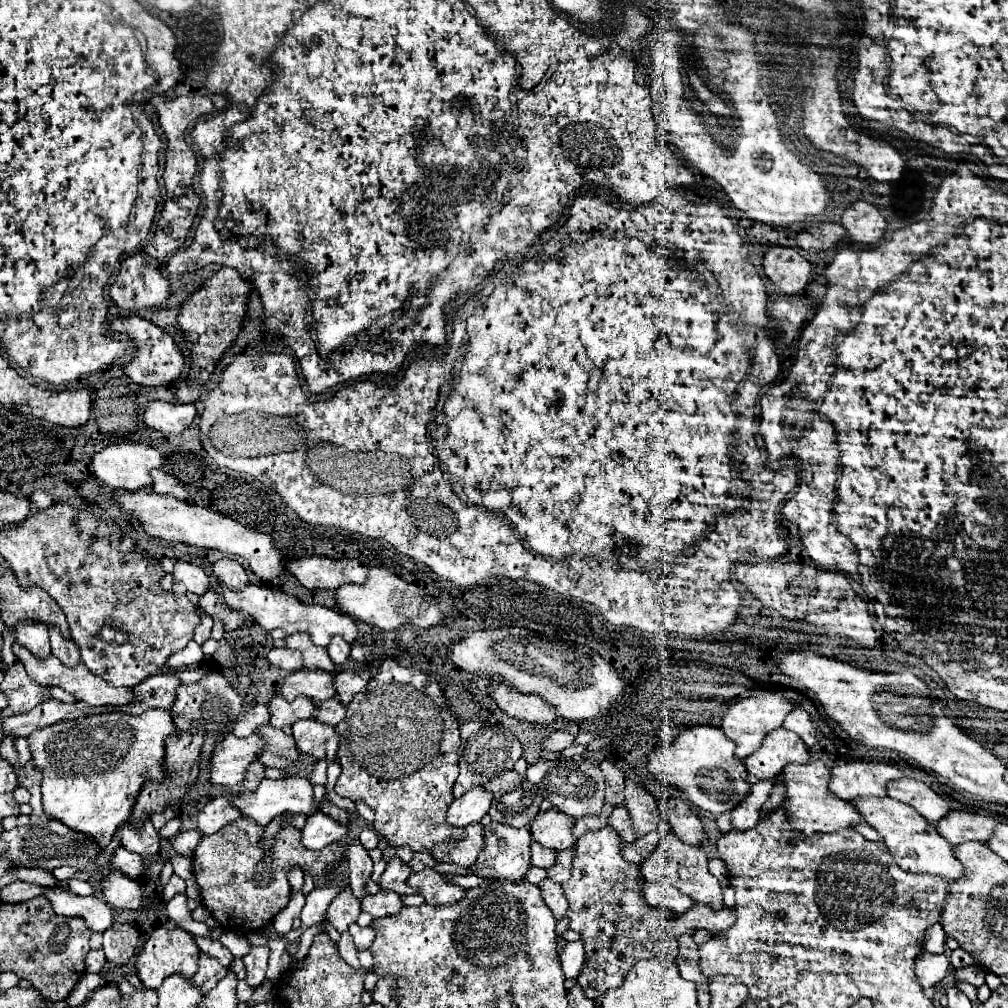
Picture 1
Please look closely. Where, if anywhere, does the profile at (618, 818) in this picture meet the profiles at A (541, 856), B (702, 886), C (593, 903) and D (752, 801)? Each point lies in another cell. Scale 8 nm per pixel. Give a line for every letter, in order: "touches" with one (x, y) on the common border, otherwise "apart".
A: apart
B: apart
C: touches (615, 833)
D: apart

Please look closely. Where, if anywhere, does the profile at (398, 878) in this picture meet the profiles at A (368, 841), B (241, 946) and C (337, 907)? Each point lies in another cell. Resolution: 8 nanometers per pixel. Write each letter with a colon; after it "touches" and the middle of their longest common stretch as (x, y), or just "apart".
A: apart
B: apart
C: apart

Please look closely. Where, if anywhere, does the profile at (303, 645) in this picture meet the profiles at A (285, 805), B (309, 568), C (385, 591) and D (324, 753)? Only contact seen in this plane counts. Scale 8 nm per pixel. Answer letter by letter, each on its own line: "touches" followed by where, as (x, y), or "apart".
A: apart
B: apart
C: apart
D: apart

